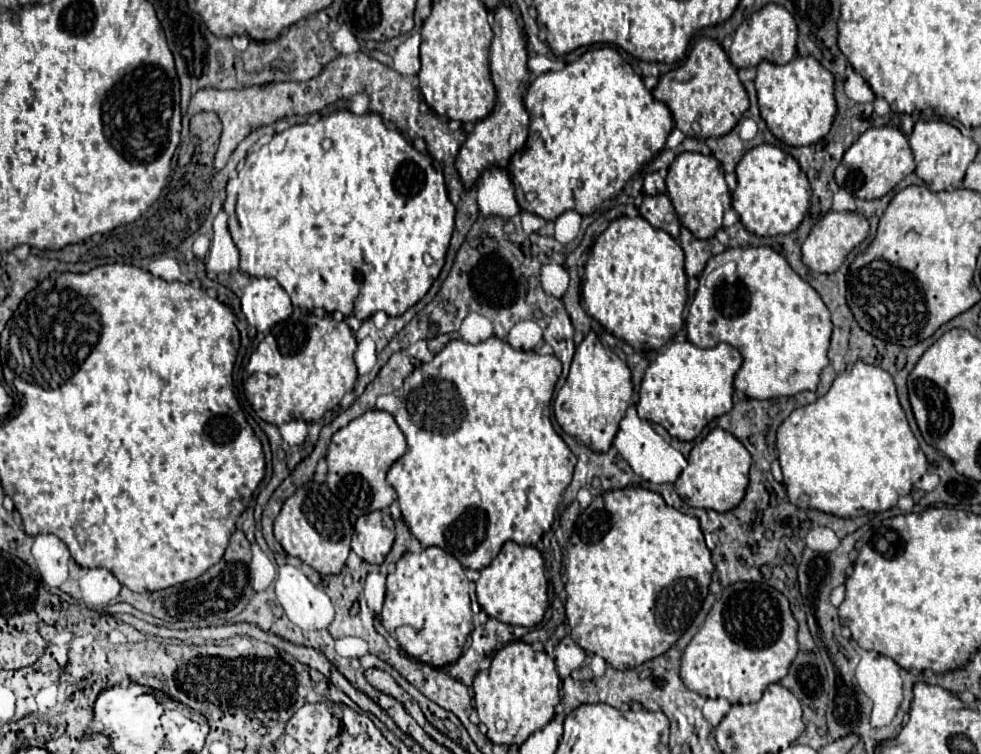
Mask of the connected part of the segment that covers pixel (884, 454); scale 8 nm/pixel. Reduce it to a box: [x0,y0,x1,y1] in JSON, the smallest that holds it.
[776,362,928,518]

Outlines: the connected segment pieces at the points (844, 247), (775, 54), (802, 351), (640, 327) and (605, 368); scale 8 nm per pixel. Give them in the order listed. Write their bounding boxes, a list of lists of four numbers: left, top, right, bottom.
[[802,210,870,274],[728,4,796,68],[686,246,832,400],[582,216,686,352],[554,332,632,452]]

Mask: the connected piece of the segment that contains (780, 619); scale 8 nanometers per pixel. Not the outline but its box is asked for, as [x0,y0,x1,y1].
[680,582,798,704]

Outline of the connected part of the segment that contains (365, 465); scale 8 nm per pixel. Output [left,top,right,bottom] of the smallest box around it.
[326,410,406,516]

